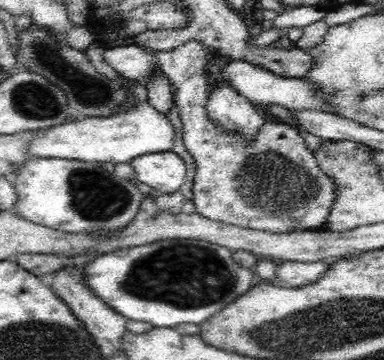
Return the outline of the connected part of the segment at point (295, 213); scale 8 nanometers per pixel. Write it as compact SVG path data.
M188 41L186 44L177 46L172 50L150 50L150 53L154 53L161 71L167 76L167 79L177 90L175 96L176 104L178 104L180 118L183 124L183 143L186 152L190 154L192 160L194 160L194 164L196 165L195 176L192 180L192 194L194 195L192 202L196 208L196 212L194 214L204 216L204 218L208 220L222 222L228 226L248 228L258 232L284 234L296 231L308 232L326 229L328 216L330 216L332 206L334 206L334 202L336 202L336 198L338 198L338 189L336 189L334 181L318 166L316 157L314 156L314 151L308 149L306 143L304 142L304 138L298 134L298 130L296 130L296 128L288 128L288 126L284 126L283 122L280 124L262 124L262 126L260 126L254 134L245 136L245 134L240 134L240 132L230 134L224 126L220 126L220 124L216 124L214 120L210 120L208 112L206 112L209 87L208 82L206 81L206 76L204 76L204 70L206 70L206 68L204 68L204 66L206 66L206 57L204 56L207 55L207 50L204 46L205 44L198 41Z

